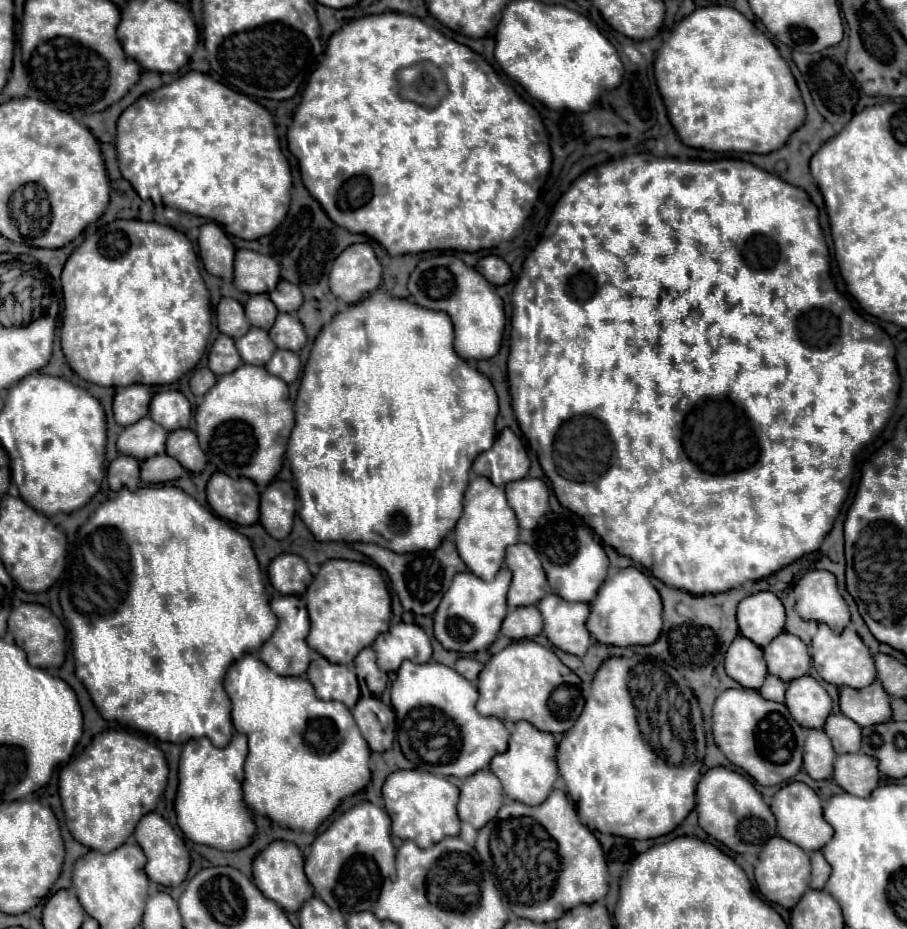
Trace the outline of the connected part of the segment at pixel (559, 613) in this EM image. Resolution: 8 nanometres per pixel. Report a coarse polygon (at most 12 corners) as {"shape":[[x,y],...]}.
{"shape":[[551,593],[537,605],[543,633],[561,651],[585,655],[587,603]]}

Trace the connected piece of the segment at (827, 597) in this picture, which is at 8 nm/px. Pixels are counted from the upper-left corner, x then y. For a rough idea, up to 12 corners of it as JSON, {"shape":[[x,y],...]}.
{"shape":[[809,571],[795,585],[797,613],[841,633],[849,623],[835,575]]}

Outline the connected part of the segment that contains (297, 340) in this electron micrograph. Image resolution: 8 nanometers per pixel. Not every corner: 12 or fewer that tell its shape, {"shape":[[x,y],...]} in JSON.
{"shape":[[279,313],[269,337],[295,353],[307,341],[295,313]]}

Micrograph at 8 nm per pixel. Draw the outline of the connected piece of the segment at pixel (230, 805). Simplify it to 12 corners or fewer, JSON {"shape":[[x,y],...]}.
{"shape":[[245,735],[183,745],[175,799],[187,839],[233,851],[255,833],[243,803]]}

